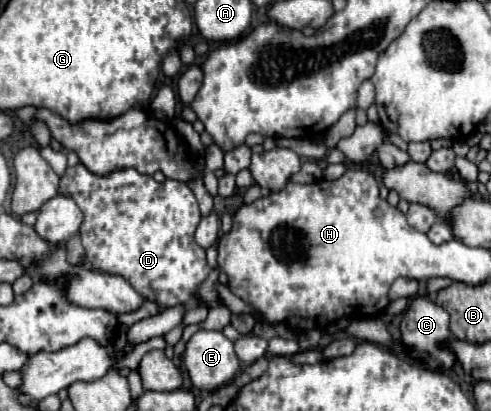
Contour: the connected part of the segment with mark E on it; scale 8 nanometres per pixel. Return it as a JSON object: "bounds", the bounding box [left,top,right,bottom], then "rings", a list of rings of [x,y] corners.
{"bounds":[183,330,241,390],"rings":[[[197,330],[183,352],[183,364],[195,388],[217,390],[231,382],[241,364],[233,342],[215,330]]]}

